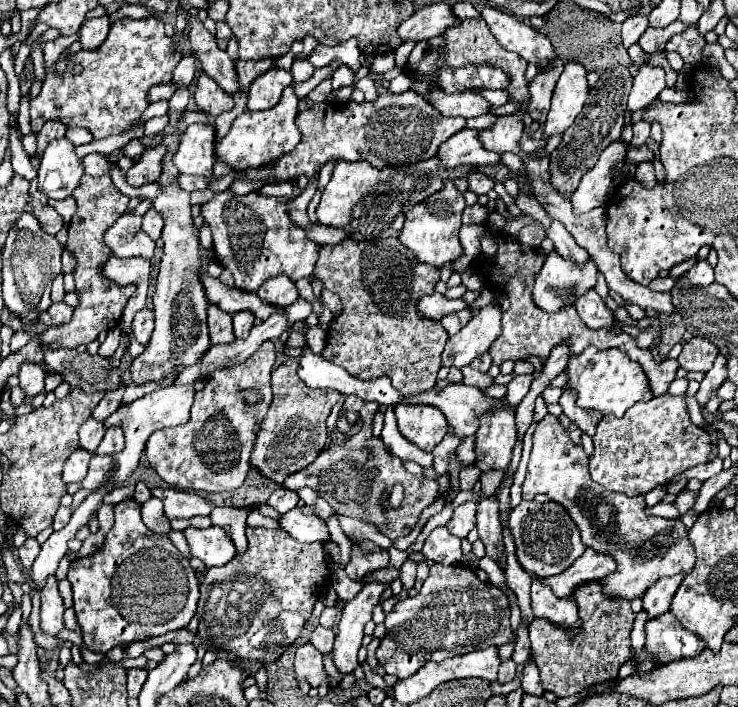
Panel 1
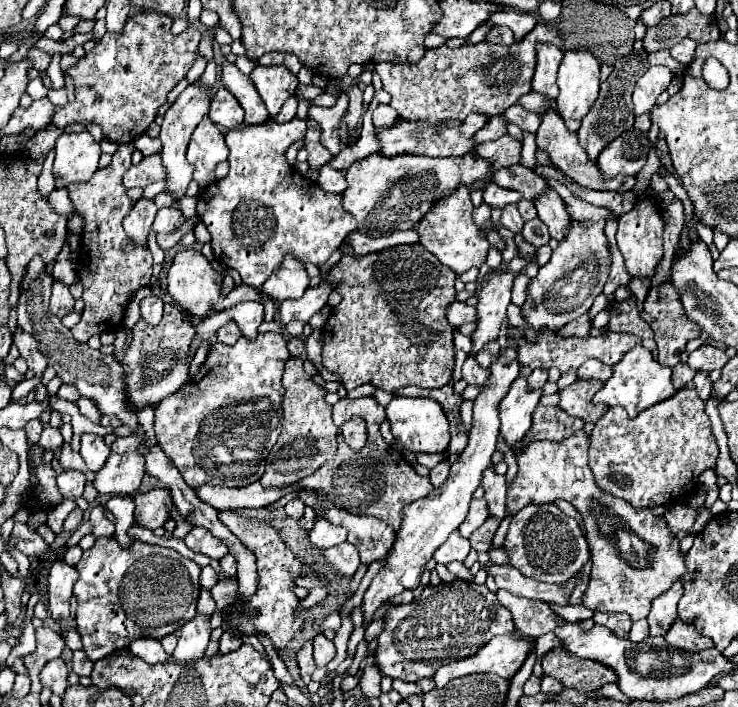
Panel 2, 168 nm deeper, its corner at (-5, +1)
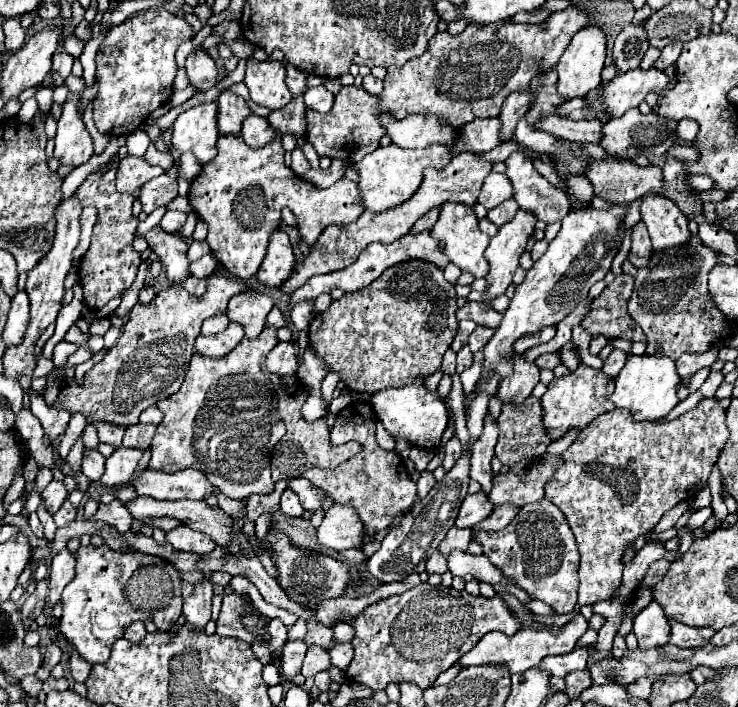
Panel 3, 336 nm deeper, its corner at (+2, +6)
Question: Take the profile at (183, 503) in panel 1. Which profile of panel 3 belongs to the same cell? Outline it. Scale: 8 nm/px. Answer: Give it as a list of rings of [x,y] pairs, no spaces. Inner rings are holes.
[[[118,499],[108,503],[108,505],[100,503],[94,519],[100,519],[100,521],[116,527],[120,533],[126,533],[130,529],[132,521],[134,521],[132,515],[128,515],[128,507],[124,507],[124,503],[118,501]]]

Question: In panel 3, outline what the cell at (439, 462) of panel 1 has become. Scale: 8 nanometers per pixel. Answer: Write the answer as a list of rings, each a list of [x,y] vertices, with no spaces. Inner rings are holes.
[[[422,471],[420,473],[420,479],[418,479],[418,497],[424,497],[424,495],[428,495],[428,491],[434,487],[434,483],[436,483],[436,479],[434,479],[434,475],[432,475],[432,471]]]

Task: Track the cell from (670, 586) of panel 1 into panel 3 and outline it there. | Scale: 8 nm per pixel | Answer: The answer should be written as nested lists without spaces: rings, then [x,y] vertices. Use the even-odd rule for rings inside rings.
[[[654,599],[634,617],[634,635],[640,647],[658,647],[668,643],[670,623],[664,615],[664,607]]]

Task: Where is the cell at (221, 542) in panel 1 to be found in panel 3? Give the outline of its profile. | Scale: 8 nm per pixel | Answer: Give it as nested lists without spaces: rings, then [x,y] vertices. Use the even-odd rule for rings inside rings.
[[[180,525],[172,531],[168,531],[166,541],[178,551],[190,551],[190,553],[200,553],[200,555],[212,553],[216,547],[216,543],[206,533],[194,531],[188,525]]]

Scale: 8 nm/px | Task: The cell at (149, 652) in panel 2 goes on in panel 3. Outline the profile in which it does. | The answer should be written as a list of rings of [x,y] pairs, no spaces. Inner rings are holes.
[[[132,623],[128,629],[126,629],[126,633],[124,633],[124,637],[128,639],[128,641],[132,641],[132,643],[142,643],[144,641],[144,637],[146,637],[146,627],[144,627],[144,623]]]

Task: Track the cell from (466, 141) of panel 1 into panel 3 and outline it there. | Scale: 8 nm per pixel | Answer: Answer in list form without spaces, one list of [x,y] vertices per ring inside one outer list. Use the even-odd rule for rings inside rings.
[[[528,89],[508,95],[508,99],[504,101],[504,107],[498,115],[498,119],[500,119],[500,137],[504,141],[512,139],[516,123],[526,115],[528,107],[530,107],[530,91]]]

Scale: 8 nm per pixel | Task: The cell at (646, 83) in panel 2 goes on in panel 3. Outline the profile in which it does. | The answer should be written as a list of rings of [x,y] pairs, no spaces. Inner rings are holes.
[[[632,69],[614,77],[604,89],[604,105],[612,117],[624,115],[628,109],[638,107],[650,91],[660,93],[670,79],[664,71],[652,69]]]

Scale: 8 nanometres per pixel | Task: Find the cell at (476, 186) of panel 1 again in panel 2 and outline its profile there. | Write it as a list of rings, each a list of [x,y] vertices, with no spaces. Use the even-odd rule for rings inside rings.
[[[491,182],[487,186],[487,190],[483,192],[483,198],[485,198],[485,204],[489,204],[491,208],[499,208],[503,210],[507,204],[517,204],[523,200],[523,196],[515,190],[505,190],[501,186],[497,186],[495,182]]]

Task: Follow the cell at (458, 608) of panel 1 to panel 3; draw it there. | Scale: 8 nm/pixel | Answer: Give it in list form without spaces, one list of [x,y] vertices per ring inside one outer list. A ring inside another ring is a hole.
[[[420,583],[404,595],[394,595],[366,607],[350,625],[356,635],[352,639],[354,659],[346,669],[346,677],[374,691],[384,689],[390,681],[414,681],[420,689],[426,689],[486,633],[504,631],[514,635],[520,629],[520,623],[500,597],[474,597],[466,589],[454,591],[452,587],[432,587],[430,583]],[[410,635],[412,643],[404,643]]]

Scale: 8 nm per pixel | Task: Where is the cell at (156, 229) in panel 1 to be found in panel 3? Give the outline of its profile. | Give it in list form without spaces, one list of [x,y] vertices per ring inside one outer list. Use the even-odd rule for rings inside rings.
[[[166,211],[162,221],[160,221],[160,227],[164,231],[168,231],[168,233],[174,233],[176,229],[180,229],[184,225],[184,221],[186,221],[186,213],[182,213],[182,211]]]

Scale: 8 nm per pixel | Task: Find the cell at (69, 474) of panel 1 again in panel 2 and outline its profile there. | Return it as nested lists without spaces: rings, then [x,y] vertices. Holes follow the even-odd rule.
[[[63,470],[57,476],[59,492],[63,494],[63,498],[71,498],[71,500],[77,500],[83,494],[85,482],[87,482],[87,478],[79,470]]]

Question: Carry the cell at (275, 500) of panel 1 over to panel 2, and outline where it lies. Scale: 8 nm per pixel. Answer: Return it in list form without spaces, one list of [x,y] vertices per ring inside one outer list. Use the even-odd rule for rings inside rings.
[[[293,498],[293,500],[287,502],[287,506],[285,506],[285,512],[287,512],[291,518],[295,518],[295,520],[299,520],[299,518],[303,516],[303,510],[305,510],[305,504],[303,504],[301,498]]]

